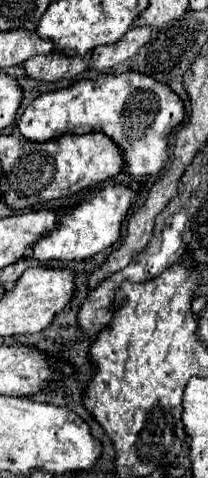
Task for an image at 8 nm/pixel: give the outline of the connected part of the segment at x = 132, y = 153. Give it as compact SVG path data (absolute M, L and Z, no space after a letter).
M125 72L119 76L107 74L95 80L79 80L69 88L37 96L17 120L17 132L29 142L47 142L53 140L53 136L59 138L69 132L103 132L119 146L125 160L123 172L131 176L151 176L167 162L167 136L183 122L183 116L183 102L169 86L139 72Z

